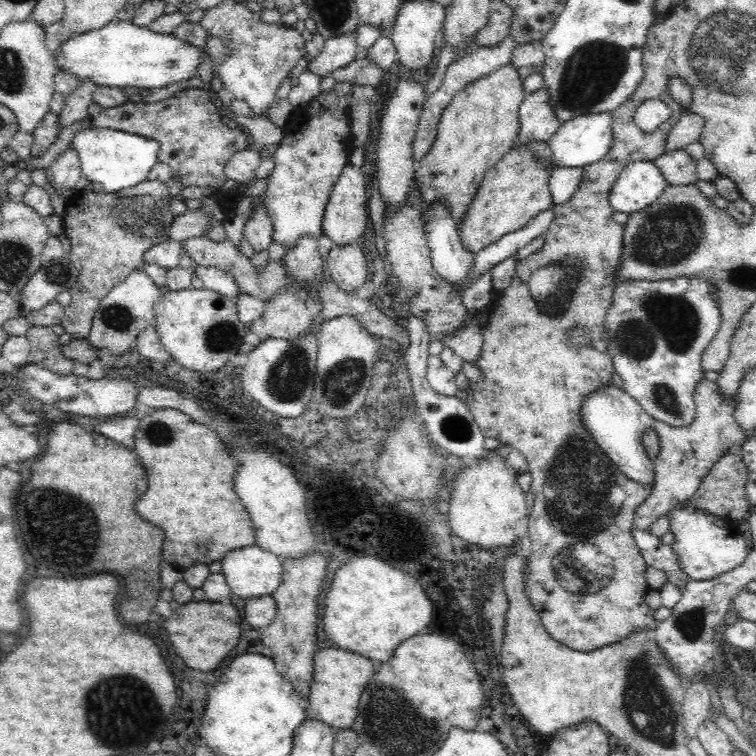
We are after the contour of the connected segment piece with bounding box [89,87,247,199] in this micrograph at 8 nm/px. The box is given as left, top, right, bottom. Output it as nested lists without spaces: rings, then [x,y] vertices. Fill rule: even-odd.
[[[190,87],[180,89],[154,103],[126,101],[124,104],[103,109],[89,126],[155,138],[161,146],[159,162],[168,165],[172,173],[173,179],[166,189],[170,195],[180,199],[181,190],[187,186],[196,186],[202,190],[210,188],[213,193],[222,192],[221,188],[228,180],[224,172],[227,162],[236,152],[247,148],[243,128],[229,127],[223,119],[204,88]]]

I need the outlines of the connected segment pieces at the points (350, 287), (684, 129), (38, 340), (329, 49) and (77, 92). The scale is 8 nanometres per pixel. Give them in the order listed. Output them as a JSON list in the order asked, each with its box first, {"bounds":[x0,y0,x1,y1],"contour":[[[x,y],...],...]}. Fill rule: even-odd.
[{"bounds":[327,244,367,291],"contour":[[[356,244],[334,246],[328,252],[327,261],[332,279],[342,291],[356,291],[365,283],[367,261]]]},{"bounds":[664,113,704,152],"contour":[[[684,113],[678,122],[672,126],[664,140],[664,152],[683,150],[691,142],[699,140],[701,130],[704,126],[704,119],[692,113]]]},{"bounds":[25,326,73,374],"contour":[[[31,326],[25,336],[31,342],[30,362],[60,374],[72,372],[73,362],[63,356],[59,336],[52,327]]]},{"bounds":[307,29,360,76],"contour":[[[357,29],[349,34],[332,36],[325,40],[321,52],[307,64],[308,70],[318,76],[326,76],[338,68],[348,66],[360,50],[357,45]]]},{"bounds":[59,80,97,126],"contour":[[[78,80],[78,86],[65,98],[62,112],[59,114],[60,126],[70,126],[76,120],[89,116],[86,108],[93,102],[93,90],[97,87],[91,80]]]}]

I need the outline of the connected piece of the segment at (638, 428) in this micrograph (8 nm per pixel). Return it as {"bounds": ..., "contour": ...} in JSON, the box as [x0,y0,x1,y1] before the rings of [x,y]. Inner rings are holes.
{"bounds":[581,378,752,537],"contour":[[[704,378],[695,386],[693,399],[694,420],[688,426],[670,426],[652,418],[632,395],[611,385],[589,394],[581,406],[581,421],[602,453],[606,453],[622,474],[651,490],[636,508],[633,523],[657,537],[669,532],[668,512],[687,501],[716,462],[728,453],[739,451],[752,434],[752,430],[744,430],[735,419],[737,392],[732,398],[725,398],[716,382]],[[647,428],[656,430],[660,439],[656,459],[647,455],[642,444]]]}

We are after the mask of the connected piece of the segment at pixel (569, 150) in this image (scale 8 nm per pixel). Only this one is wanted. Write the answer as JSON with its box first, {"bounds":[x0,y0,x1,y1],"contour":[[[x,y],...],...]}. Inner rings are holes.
{"bounds":[549,111,612,168],"contour":[[[602,111],[601,113],[576,114],[568,122],[562,123],[557,131],[549,140],[549,145],[552,151],[552,163],[554,166],[562,168],[584,168],[598,162],[608,152],[612,140],[612,117],[610,113]]]}

